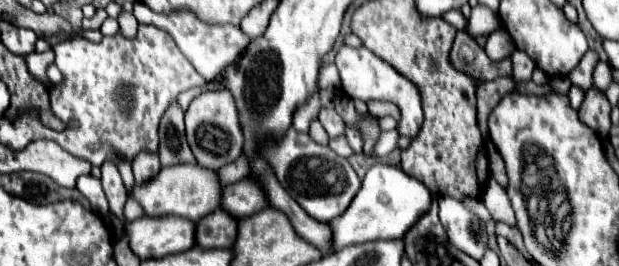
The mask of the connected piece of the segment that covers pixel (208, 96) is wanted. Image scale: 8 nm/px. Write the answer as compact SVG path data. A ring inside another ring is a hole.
M202 92L200 96L196 96L190 102L190 106L184 114L184 120L186 120L188 144L200 166L218 170L220 166L234 162L244 152L244 134L240 128L240 120L238 120L238 112L236 112L232 94Z

